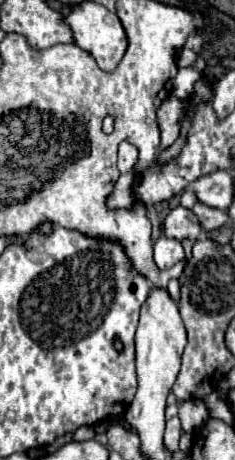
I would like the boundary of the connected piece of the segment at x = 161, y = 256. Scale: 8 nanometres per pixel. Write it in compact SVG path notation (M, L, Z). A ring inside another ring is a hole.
M160 236L156 242L154 242L154 262L160 270L166 270L166 268L172 268L178 260L184 258L184 248L178 240L174 238L166 238L166 236Z

